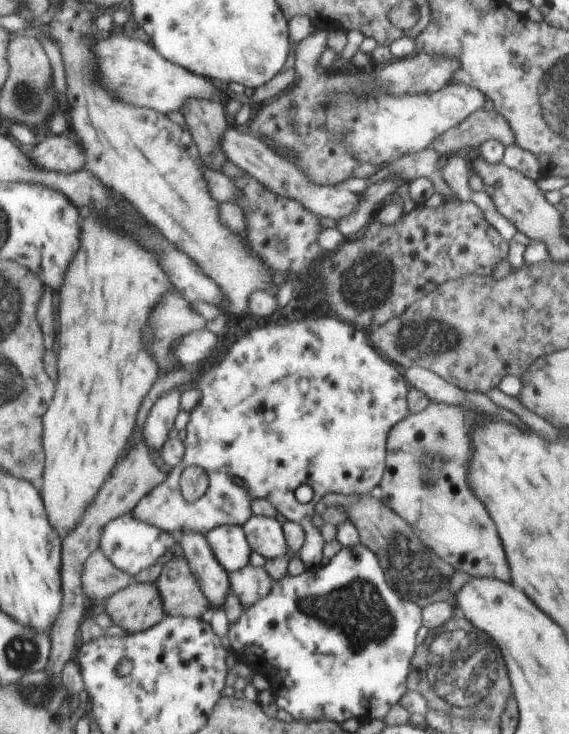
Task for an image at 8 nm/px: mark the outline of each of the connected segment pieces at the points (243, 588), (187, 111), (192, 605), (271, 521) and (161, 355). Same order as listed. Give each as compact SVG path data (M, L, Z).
M246 564L239 571L230 572L229 580L242 610L265 598L272 590L273 580L265 569L251 564Z
M195 98L189 100L181 112L187 124L186 129L192 132L200 147L201 162L207 168L220 171L226 158L221 154L219 140L228 128L223 105L216 98Z
M177 552L171 560L164 564L155 583L159 588L159 592L161 592L163 606L167 615L204 618L209 614L209 602L205 600L205 596L201 592L201 586L199 586L197 578L191 570L189 560L187 560L187 556L184 556L183 552Z
M252 515L241 525L252 549L265 559L287 556L288 544L275 517Z
M169 292L153 312L151 328L153 334L145 338L151 346L151 352L157 356L161 373L176 371L180 365L173 356L173 346L179 344L187 334L203 329L205 320L201 313L184 296Z

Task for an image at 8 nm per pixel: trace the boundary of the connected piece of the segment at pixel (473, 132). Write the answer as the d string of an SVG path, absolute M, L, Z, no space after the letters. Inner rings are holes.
M484 109L472 112L463 123L433 138L427 147L433 152L440 153L443 158L447 156L469 158L477 154L478 148L487 140L497 140L503 146L509 146L515 141L511 126L494 109L488 112Z

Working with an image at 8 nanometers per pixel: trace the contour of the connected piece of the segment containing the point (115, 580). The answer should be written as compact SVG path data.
M99 548L85 562L83 588L88 601L99 600L104 603L116 592L127 588L132 583L132 576L119 570Z

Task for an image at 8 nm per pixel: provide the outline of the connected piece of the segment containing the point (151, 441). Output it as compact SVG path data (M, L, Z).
M171 390L153 406L144 426L144 439L148 447L161 454L169 434L175 426L175 418L181 410L181 390Z

